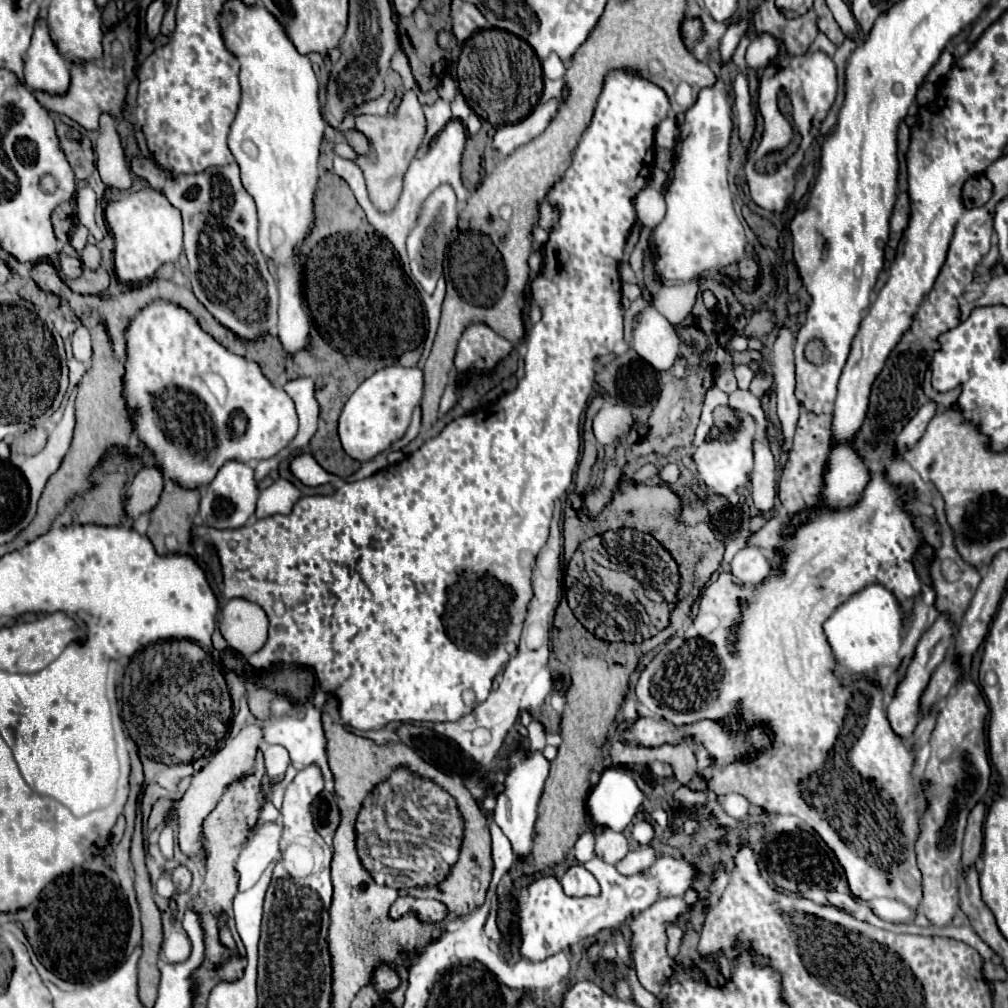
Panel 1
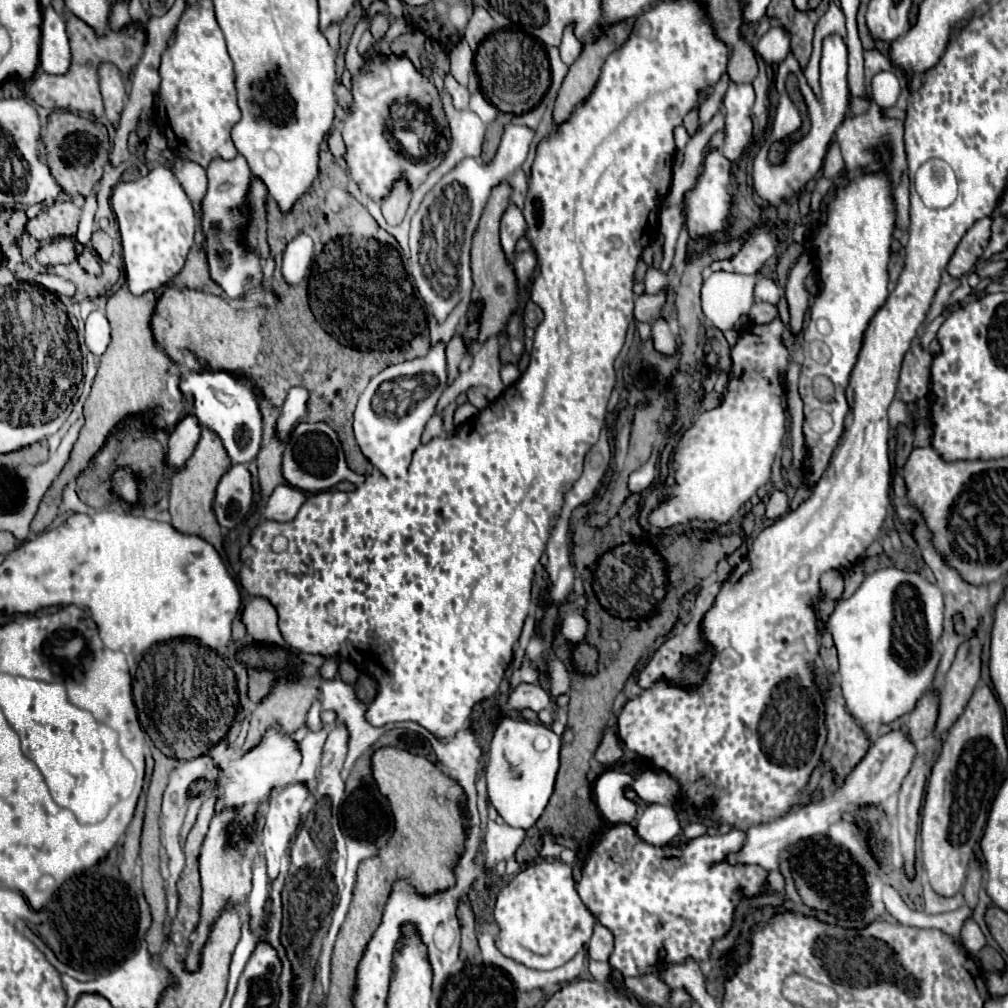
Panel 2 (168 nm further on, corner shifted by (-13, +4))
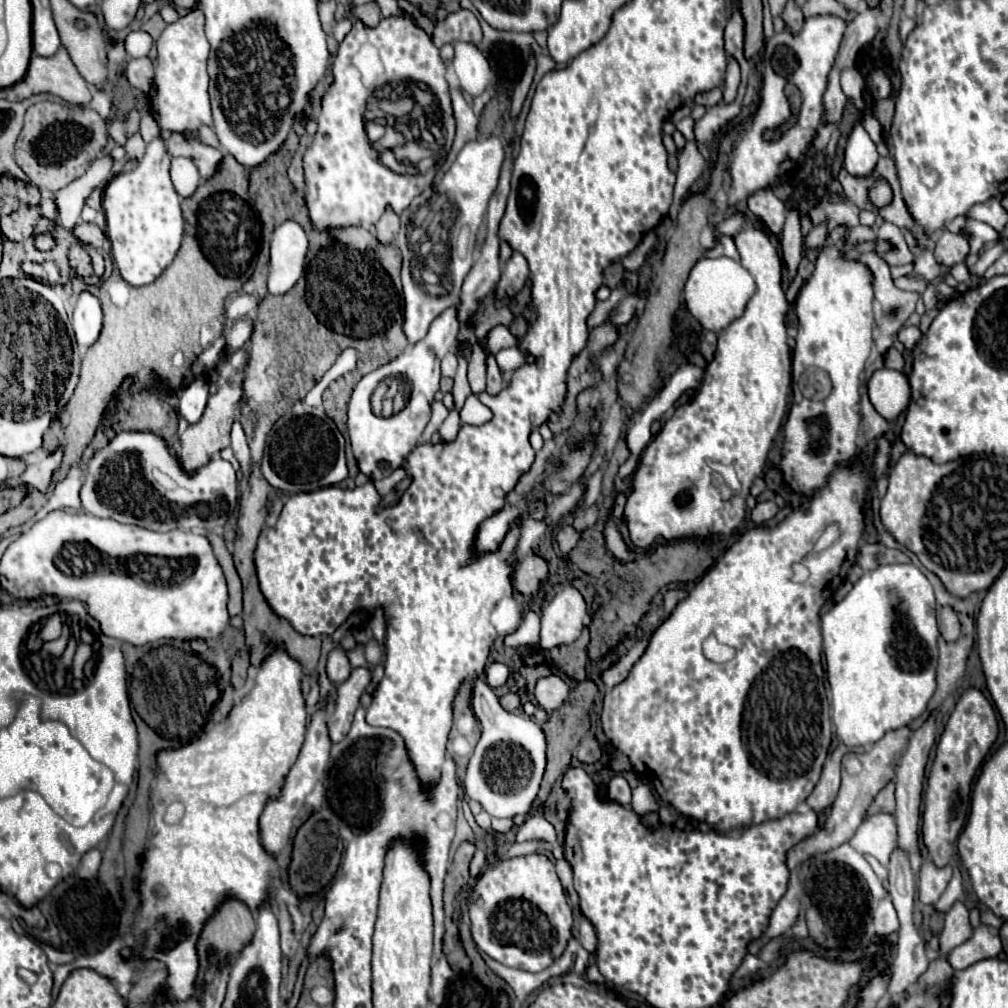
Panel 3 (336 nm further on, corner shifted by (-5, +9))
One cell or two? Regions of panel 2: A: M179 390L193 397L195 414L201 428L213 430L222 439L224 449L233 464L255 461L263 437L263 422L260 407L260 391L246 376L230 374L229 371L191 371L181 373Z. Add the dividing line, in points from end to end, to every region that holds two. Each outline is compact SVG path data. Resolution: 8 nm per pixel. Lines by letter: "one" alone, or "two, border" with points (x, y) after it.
A: one

